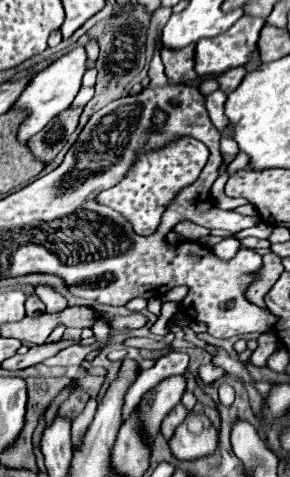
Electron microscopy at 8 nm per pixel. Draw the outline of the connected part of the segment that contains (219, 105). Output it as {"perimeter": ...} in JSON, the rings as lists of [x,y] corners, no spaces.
{"perimeter":[[[214,91],[206,97],[206,109],[210,113],[210,119],[212,123],[216,125],[216,129],[220,133],[224,133],[224,123],[228,123],[226,115],[224,115],[224,103],[226,103],[226,93],[224,91]]]}

